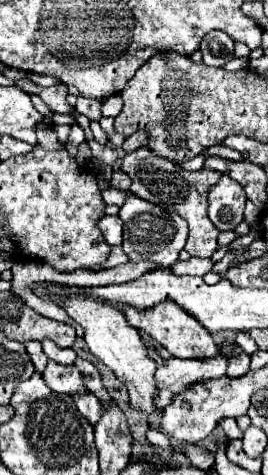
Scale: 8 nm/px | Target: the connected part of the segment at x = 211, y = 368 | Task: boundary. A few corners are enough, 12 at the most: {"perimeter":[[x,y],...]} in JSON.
{"perimeter":[[230,355],[168,359],[156,369],[156,409],[192,385],[226,375]]}

